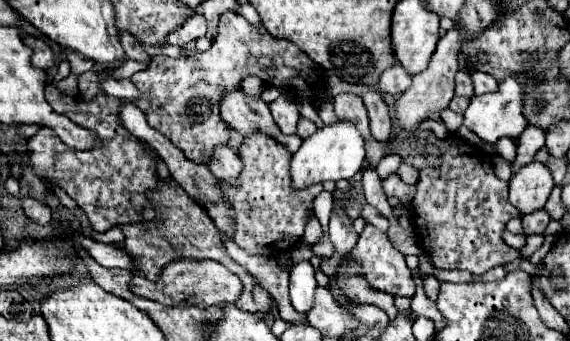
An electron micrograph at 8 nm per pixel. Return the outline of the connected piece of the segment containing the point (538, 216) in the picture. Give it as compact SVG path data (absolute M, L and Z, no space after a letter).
M540 209L540 211L534 211L534 213L522 217L522 231L524 231L524 235L542 235L546 231L548 223L550 223L548 213L544 209Z

